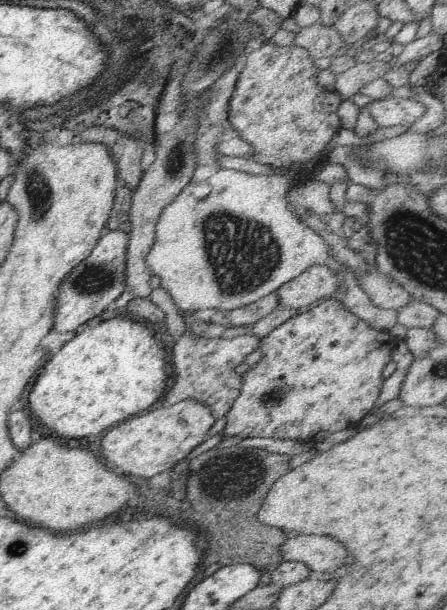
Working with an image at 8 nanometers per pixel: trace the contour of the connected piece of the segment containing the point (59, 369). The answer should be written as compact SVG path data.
M115 317L103 320L98 326L84 328L38 372L38 380L28 398L28 402L32 402L32 414L44 428L60 438L76 438L83 442L89 436L106 432L161 400L168 389L166 382L172 378L164 369L164 366L169 367L165 354L161 337L151 334L148 326L134 320Z

